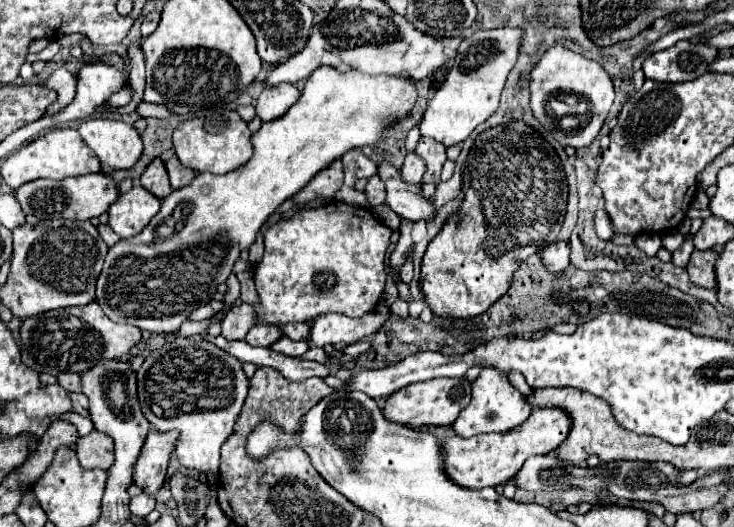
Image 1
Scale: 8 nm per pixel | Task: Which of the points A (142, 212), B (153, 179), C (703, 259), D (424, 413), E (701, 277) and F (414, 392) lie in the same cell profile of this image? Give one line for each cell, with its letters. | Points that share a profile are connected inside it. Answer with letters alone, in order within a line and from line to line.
A
B
C E
D F

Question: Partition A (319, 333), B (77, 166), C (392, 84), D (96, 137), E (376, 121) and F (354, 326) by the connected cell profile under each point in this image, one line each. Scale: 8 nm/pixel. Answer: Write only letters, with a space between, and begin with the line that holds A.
A F
B
C E
D

